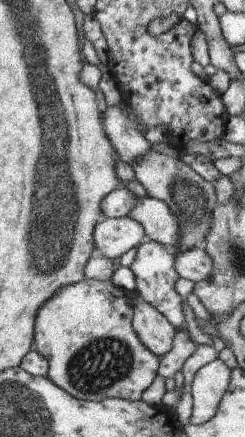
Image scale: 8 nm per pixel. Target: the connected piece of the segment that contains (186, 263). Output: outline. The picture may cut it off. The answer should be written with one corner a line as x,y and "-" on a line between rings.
192,248
178,253
175,257
175,270
178,277
190,279
192,283
206,279
211,274
212,258
203,248

